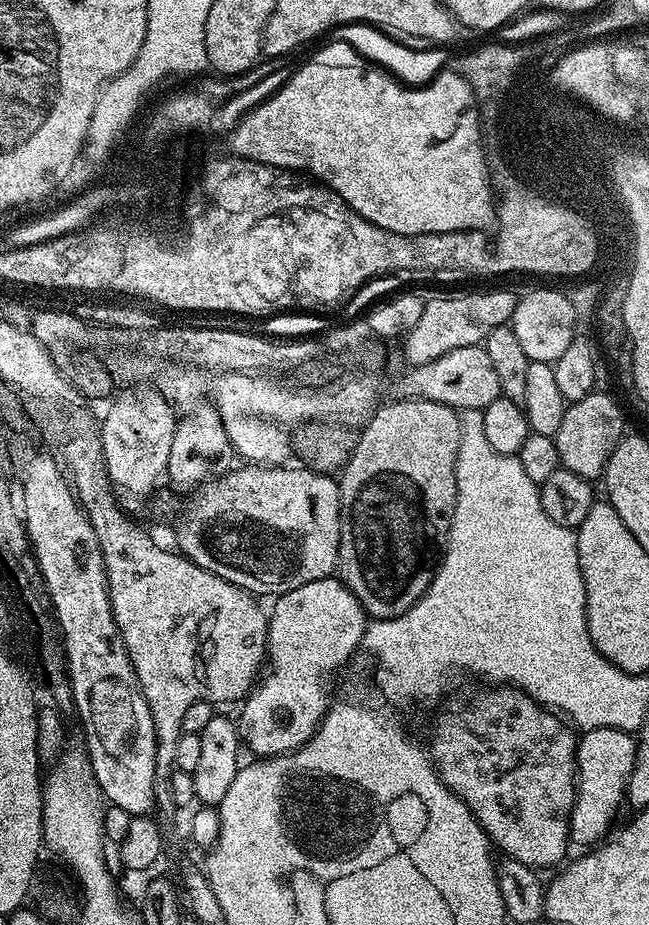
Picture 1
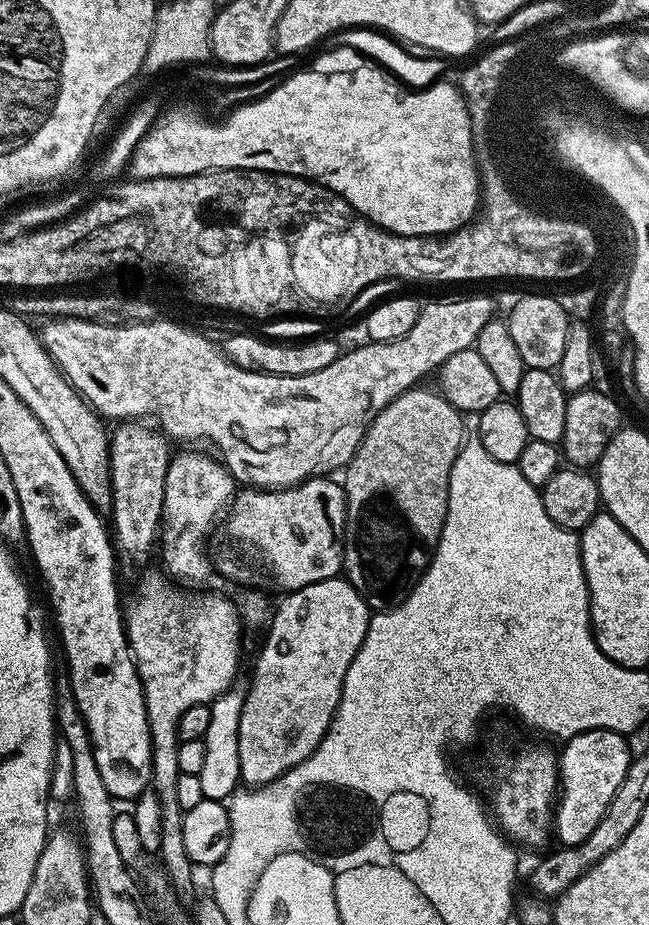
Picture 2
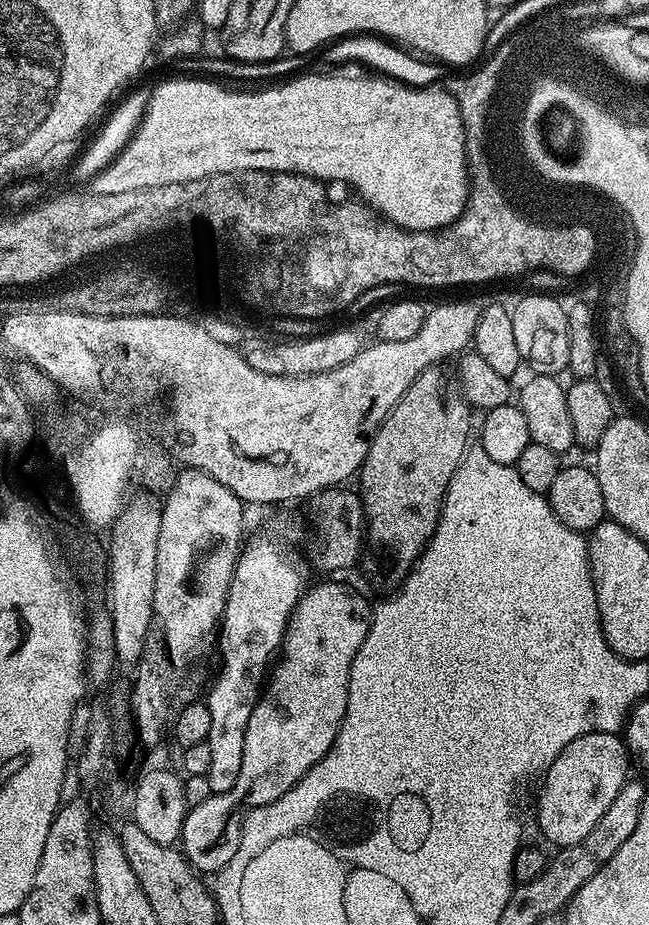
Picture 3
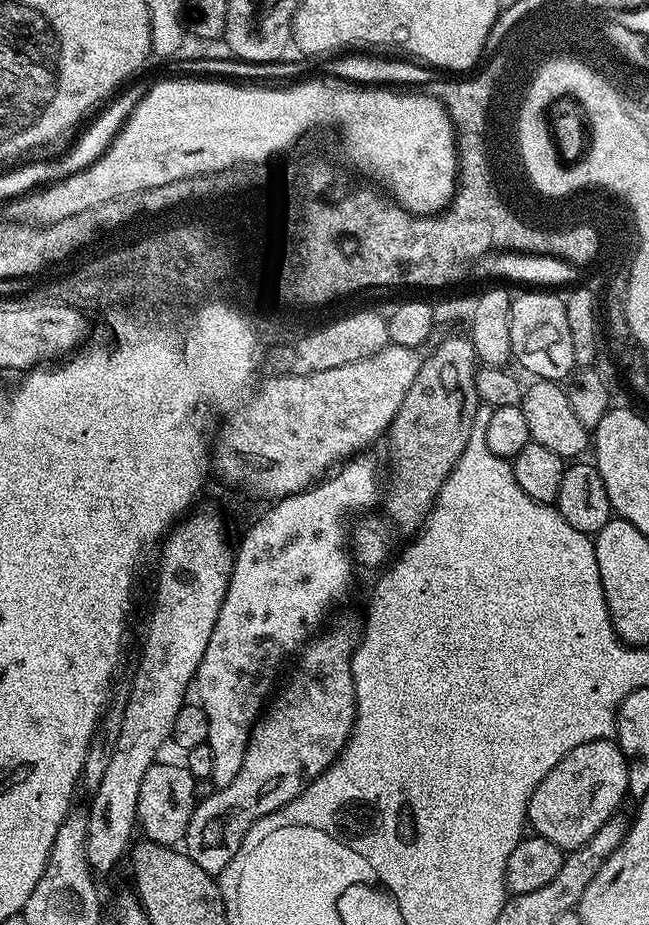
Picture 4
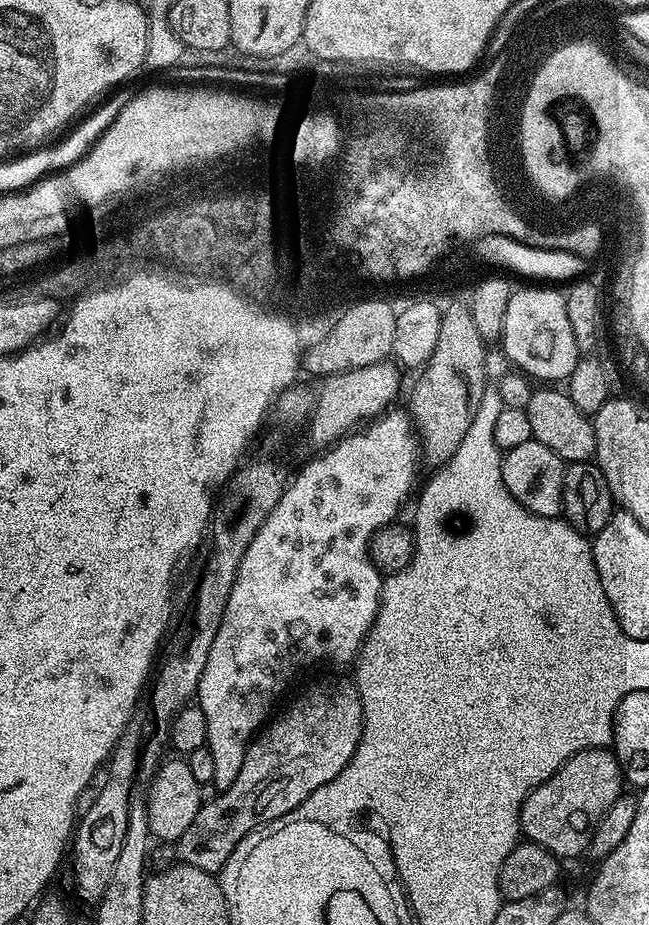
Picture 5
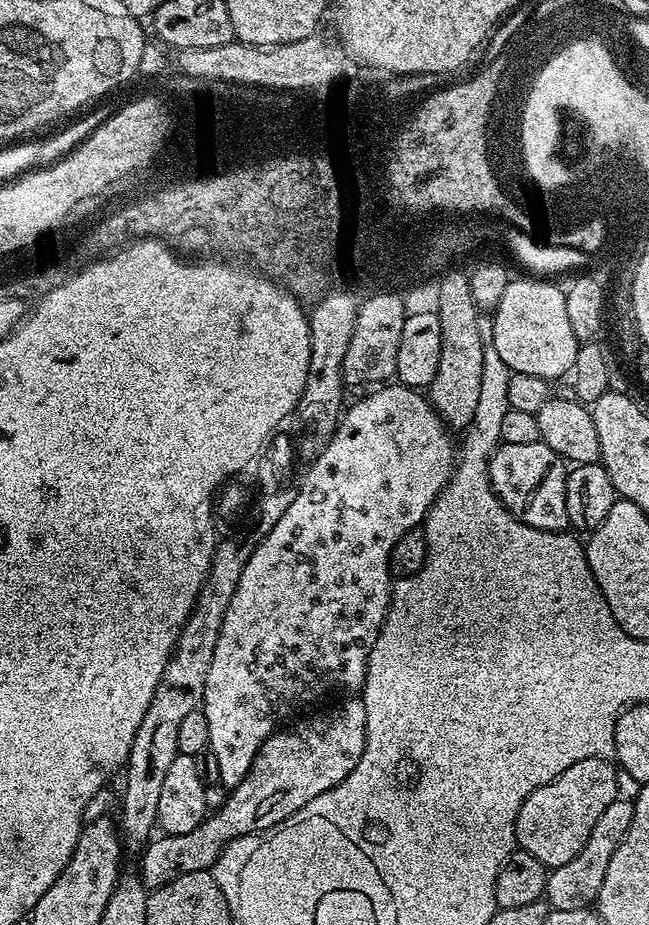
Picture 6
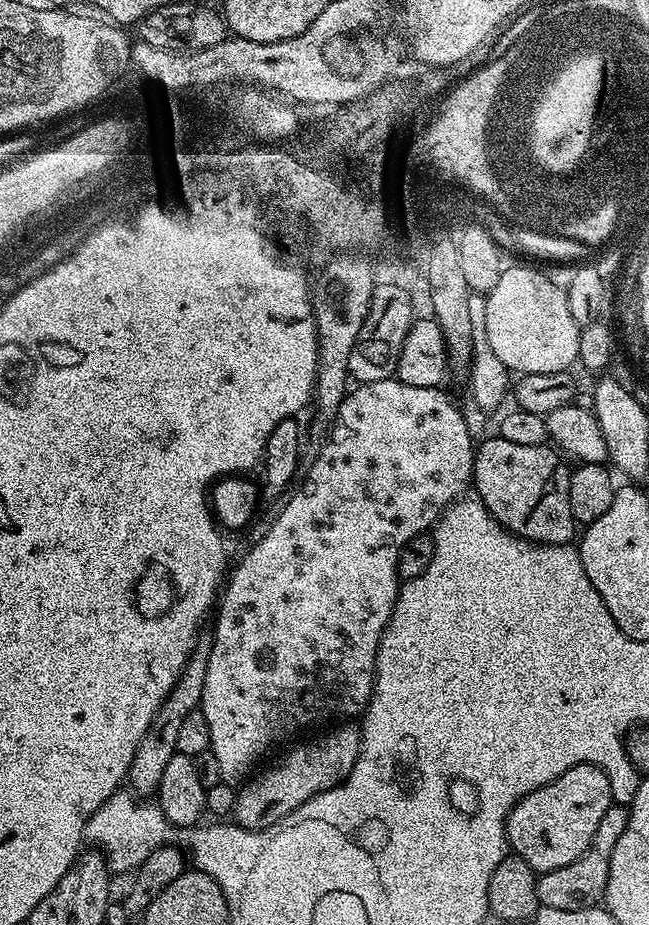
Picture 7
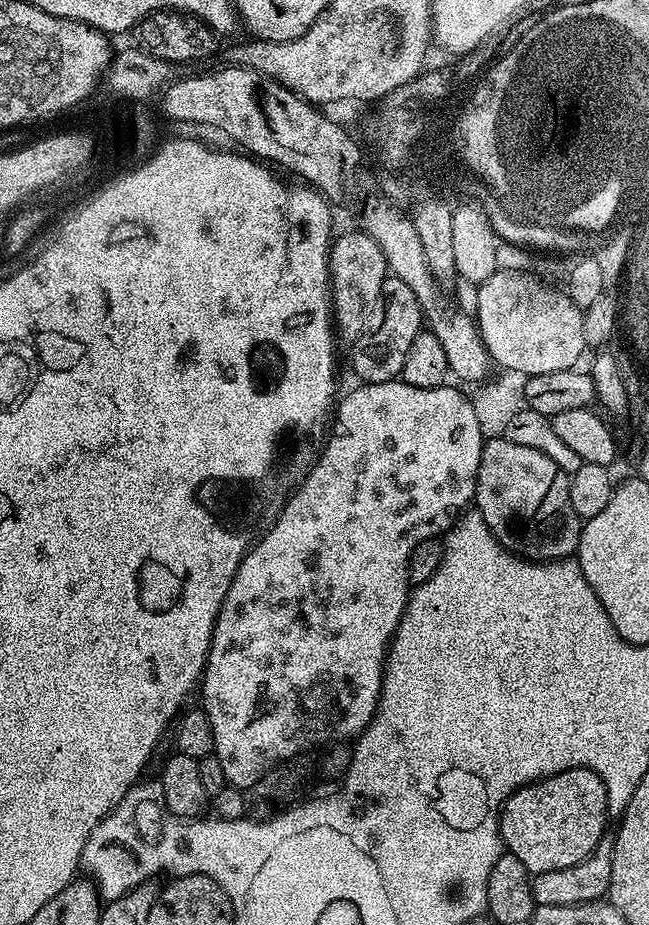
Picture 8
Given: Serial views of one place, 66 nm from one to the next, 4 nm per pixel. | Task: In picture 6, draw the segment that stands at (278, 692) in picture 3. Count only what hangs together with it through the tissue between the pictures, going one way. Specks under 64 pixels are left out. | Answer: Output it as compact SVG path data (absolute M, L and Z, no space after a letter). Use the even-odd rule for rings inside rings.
M348 698L337 712L324 712L293 728L283 728L262 742L246 778L227 793L220 809L205 816L190 834L160 834L148 841L139 857L138 869L145 888L161 888L182 874L209 871L231 840L272 828L302 810L318 794L326 794L326 790L338 786L358 766L362 750L366 750L366 706L360 698Z

